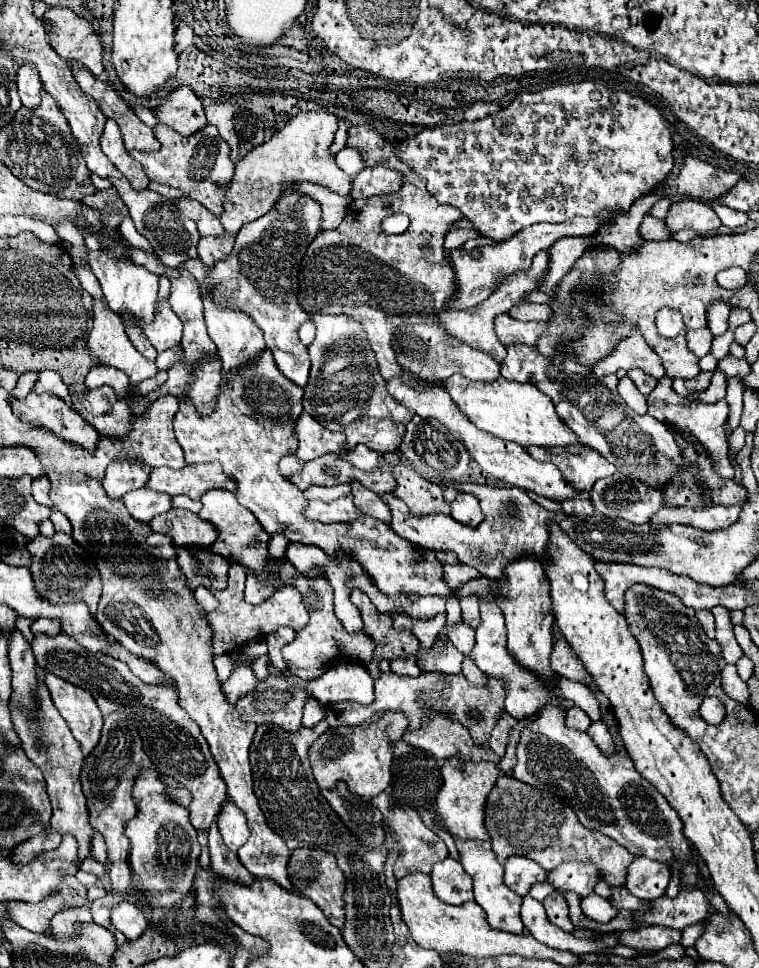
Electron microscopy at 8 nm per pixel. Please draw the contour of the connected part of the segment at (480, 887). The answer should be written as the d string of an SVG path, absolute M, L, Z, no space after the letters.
M453 838L453 840L459 850L459 860L461 860L463 868L473 876L475 902L485 910L487 922L497 930L521 934L523 932L523 922L519 918L521 896L505 886L505 882L501 878L501 864L491 850L491 842L487 842L487 840L485 842L483 840L459 840L459 838Z

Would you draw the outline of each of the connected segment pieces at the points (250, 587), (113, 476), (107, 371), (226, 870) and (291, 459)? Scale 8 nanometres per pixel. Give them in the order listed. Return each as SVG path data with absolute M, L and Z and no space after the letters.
M252 574L247 575L244 590L245 601L252 605L265 602L273 594L273 588L261 586L254 577Z
M113 462L103 478L103 488L109 494L109 498L121 498L123 494L143 488L149 480L151 468L133 466L127 462Z
M91 368L85 378L85 385L88 389L90 389L92 382L104 382L113 386L119 394L125 394L125 390L131 388L125 374L121 374L121 372L113 370L113 368Z
M217 820L213 822L213 826L209 828L209 852L211 852L211 866L213 872L217 876L221 876L221 880L229 880L229 882L241 882L241 884L251 884L253 876L241 866L239 858L229 852L229 848L223 844L223 838L219 834L217 828Z
M285 456L281 462L279 462L279 470L283 476L293 476L301 466L301 460L297 460L295 456Z

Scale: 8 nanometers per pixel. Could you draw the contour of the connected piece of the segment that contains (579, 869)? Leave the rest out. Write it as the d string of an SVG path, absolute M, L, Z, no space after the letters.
M567 862L565 866L559 866L549 874L547 882L553 884L559 890L571 890L579 896L589 896L593 892L593 886L599 882L597 872L593 866L577 866L577 862Z

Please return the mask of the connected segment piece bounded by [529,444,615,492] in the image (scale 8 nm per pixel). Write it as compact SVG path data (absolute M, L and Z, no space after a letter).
M585 444L557 448L533 446L529 448L529 454L537 460L553 460L553 464L565 474L565 480L585 492L589 492L597 480L613 476L615 472L615 466L607 462L605 456Z

